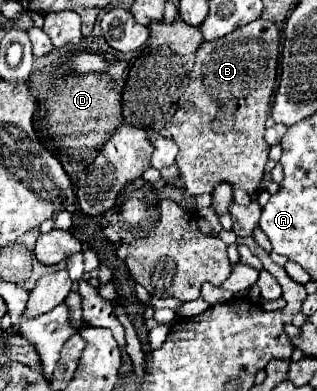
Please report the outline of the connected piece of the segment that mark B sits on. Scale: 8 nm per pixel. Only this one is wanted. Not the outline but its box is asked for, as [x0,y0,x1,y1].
[167,20,281,196]

